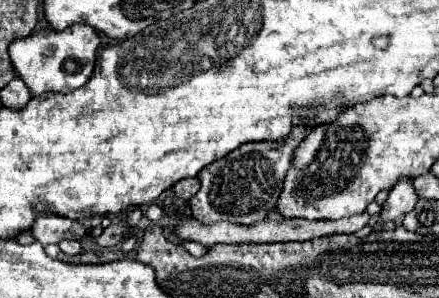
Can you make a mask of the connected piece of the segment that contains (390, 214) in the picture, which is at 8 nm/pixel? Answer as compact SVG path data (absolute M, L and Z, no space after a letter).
M401 178L401 182L389 192L389 198L381 208L381 214L373 226L373 232L381 232L387 222L397 220L399 216L405 216L407 212L413 210L413 206L417 204L419 198L417 198L417 194L413 194L413 186L409 186L409 182L411 180Z

